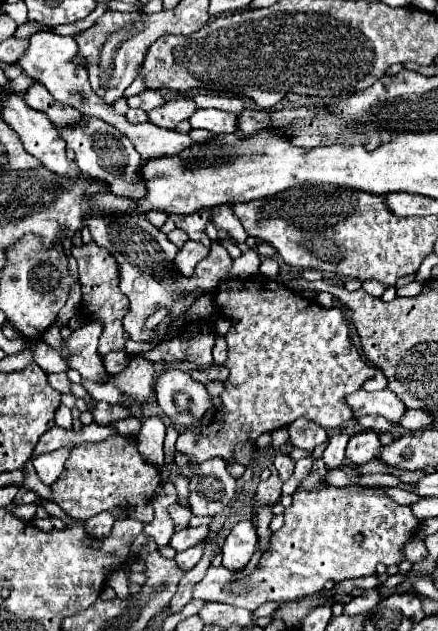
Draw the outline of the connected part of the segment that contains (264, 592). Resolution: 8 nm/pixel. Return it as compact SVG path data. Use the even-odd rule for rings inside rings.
M319 485L315 491L301 491L297 489L293 493L291 507L283 513L285 523L283 527L271 535L269 549L261 555L261 561L253 573L243 571L229 571L225 567L209 567L203 581L197 583L193 597L201 601L219 601L235 607L243 607L249 611L255 611L265 601L295 601L303 595L313 595L323 589L327 581L341 583L345 579L357 579L375 575L377 563L399 565L403 561L403 545L417 535L421 529L421 521L413 515L411 507L399 505L389 495L385 495L381 489L365 487L363 491L347 491L331 485ZM355 535L363 535L363 541L357 543Z

